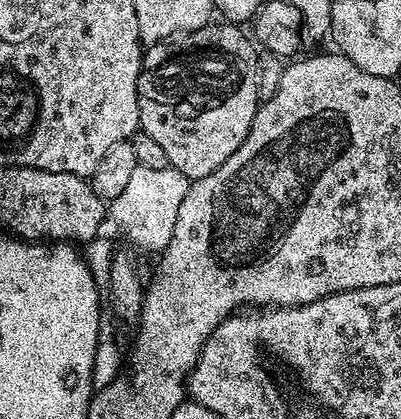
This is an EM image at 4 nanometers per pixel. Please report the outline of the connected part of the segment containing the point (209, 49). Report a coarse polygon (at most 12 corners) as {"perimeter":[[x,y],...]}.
{"perimeter":[[211,23],[142,54],[138,123],[191,179],[260,104],[259,50]]}

